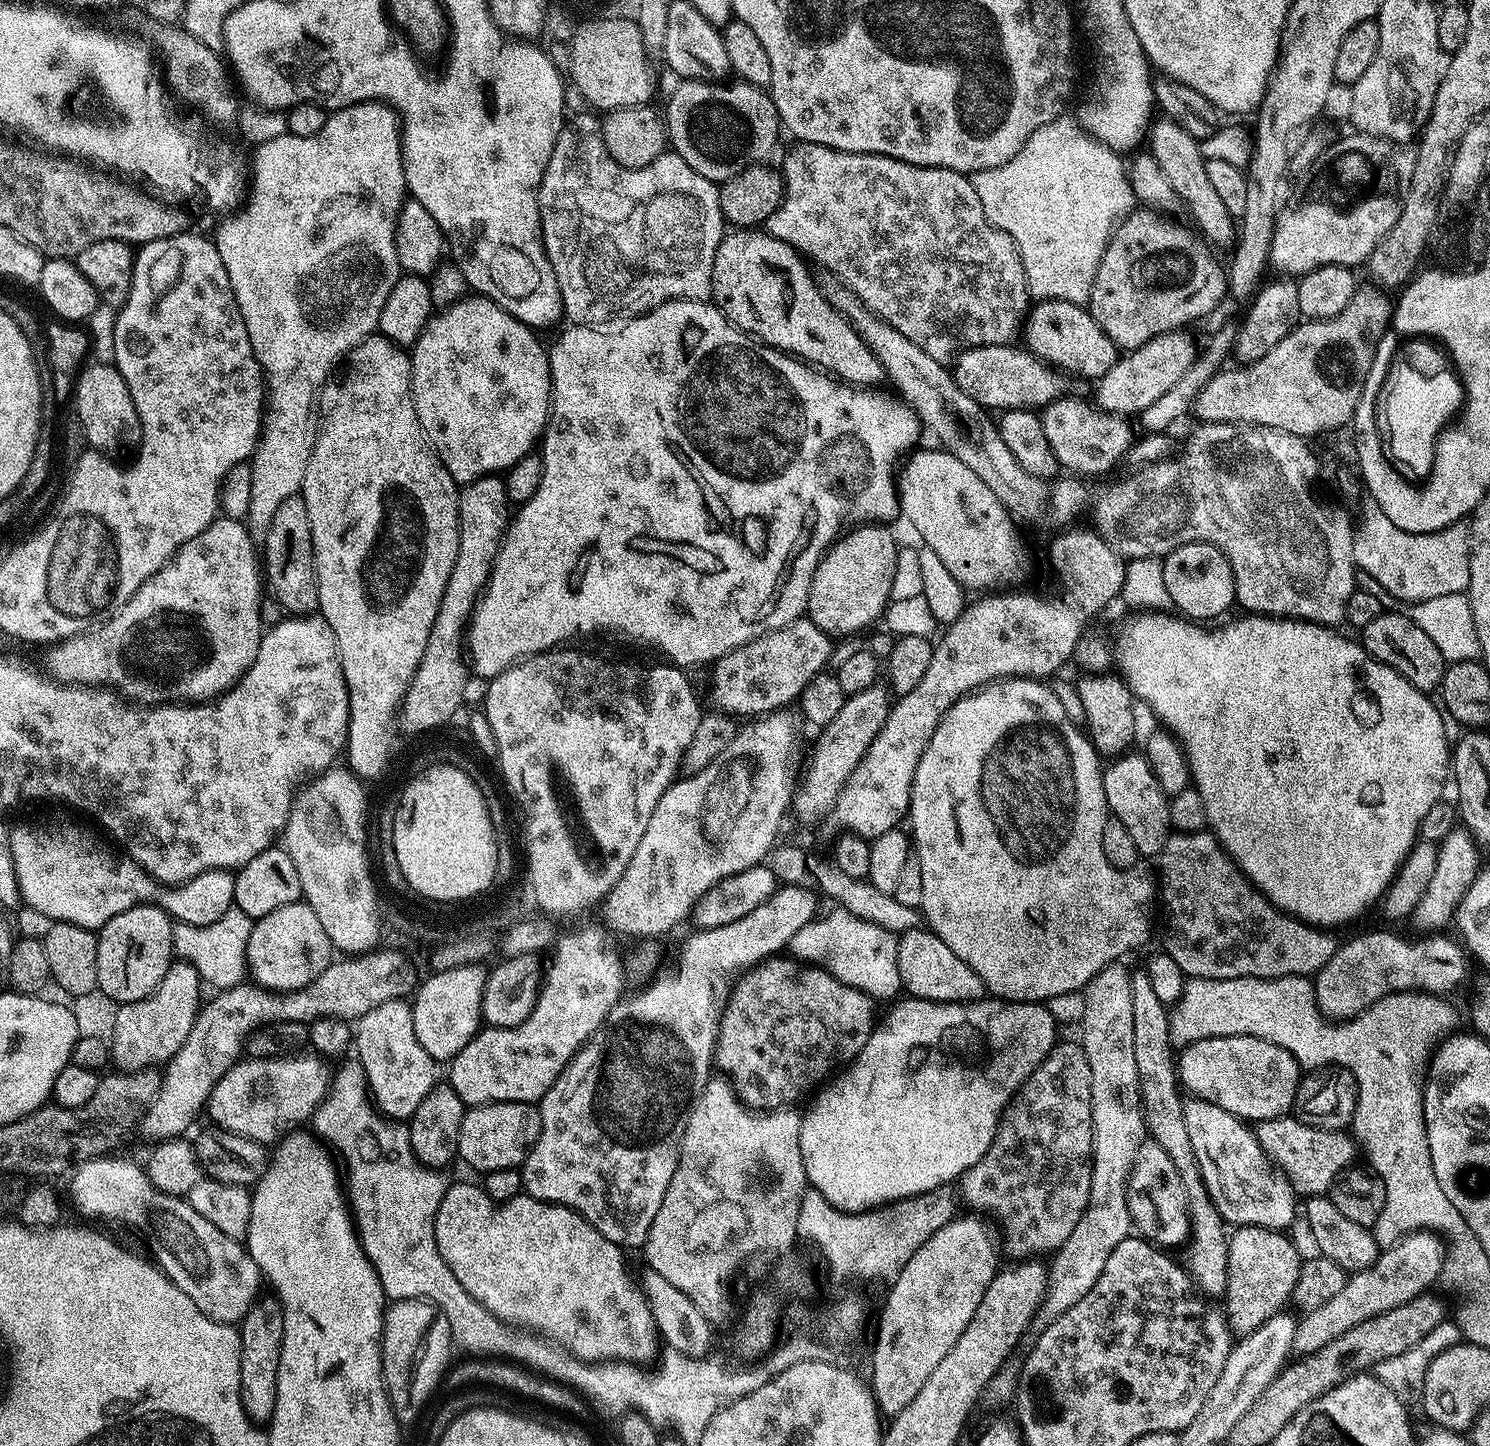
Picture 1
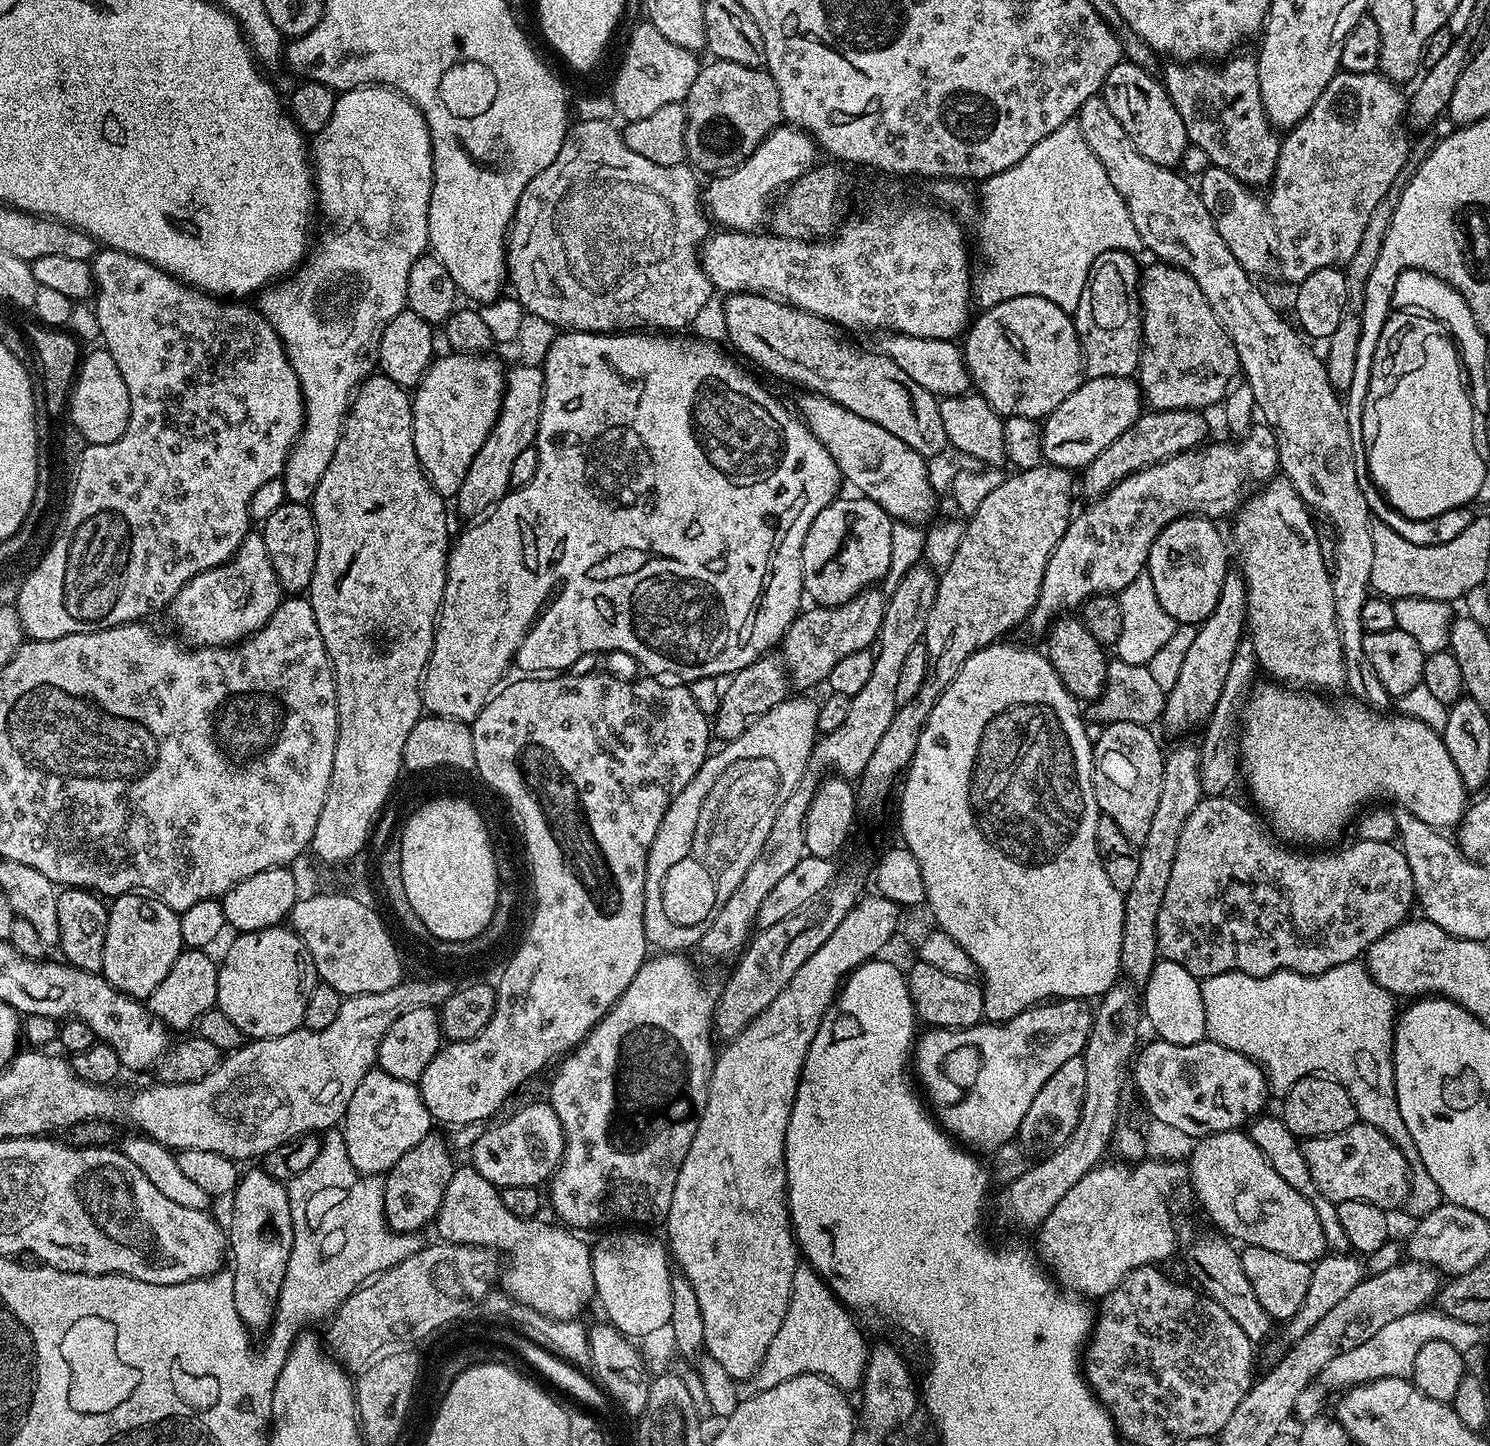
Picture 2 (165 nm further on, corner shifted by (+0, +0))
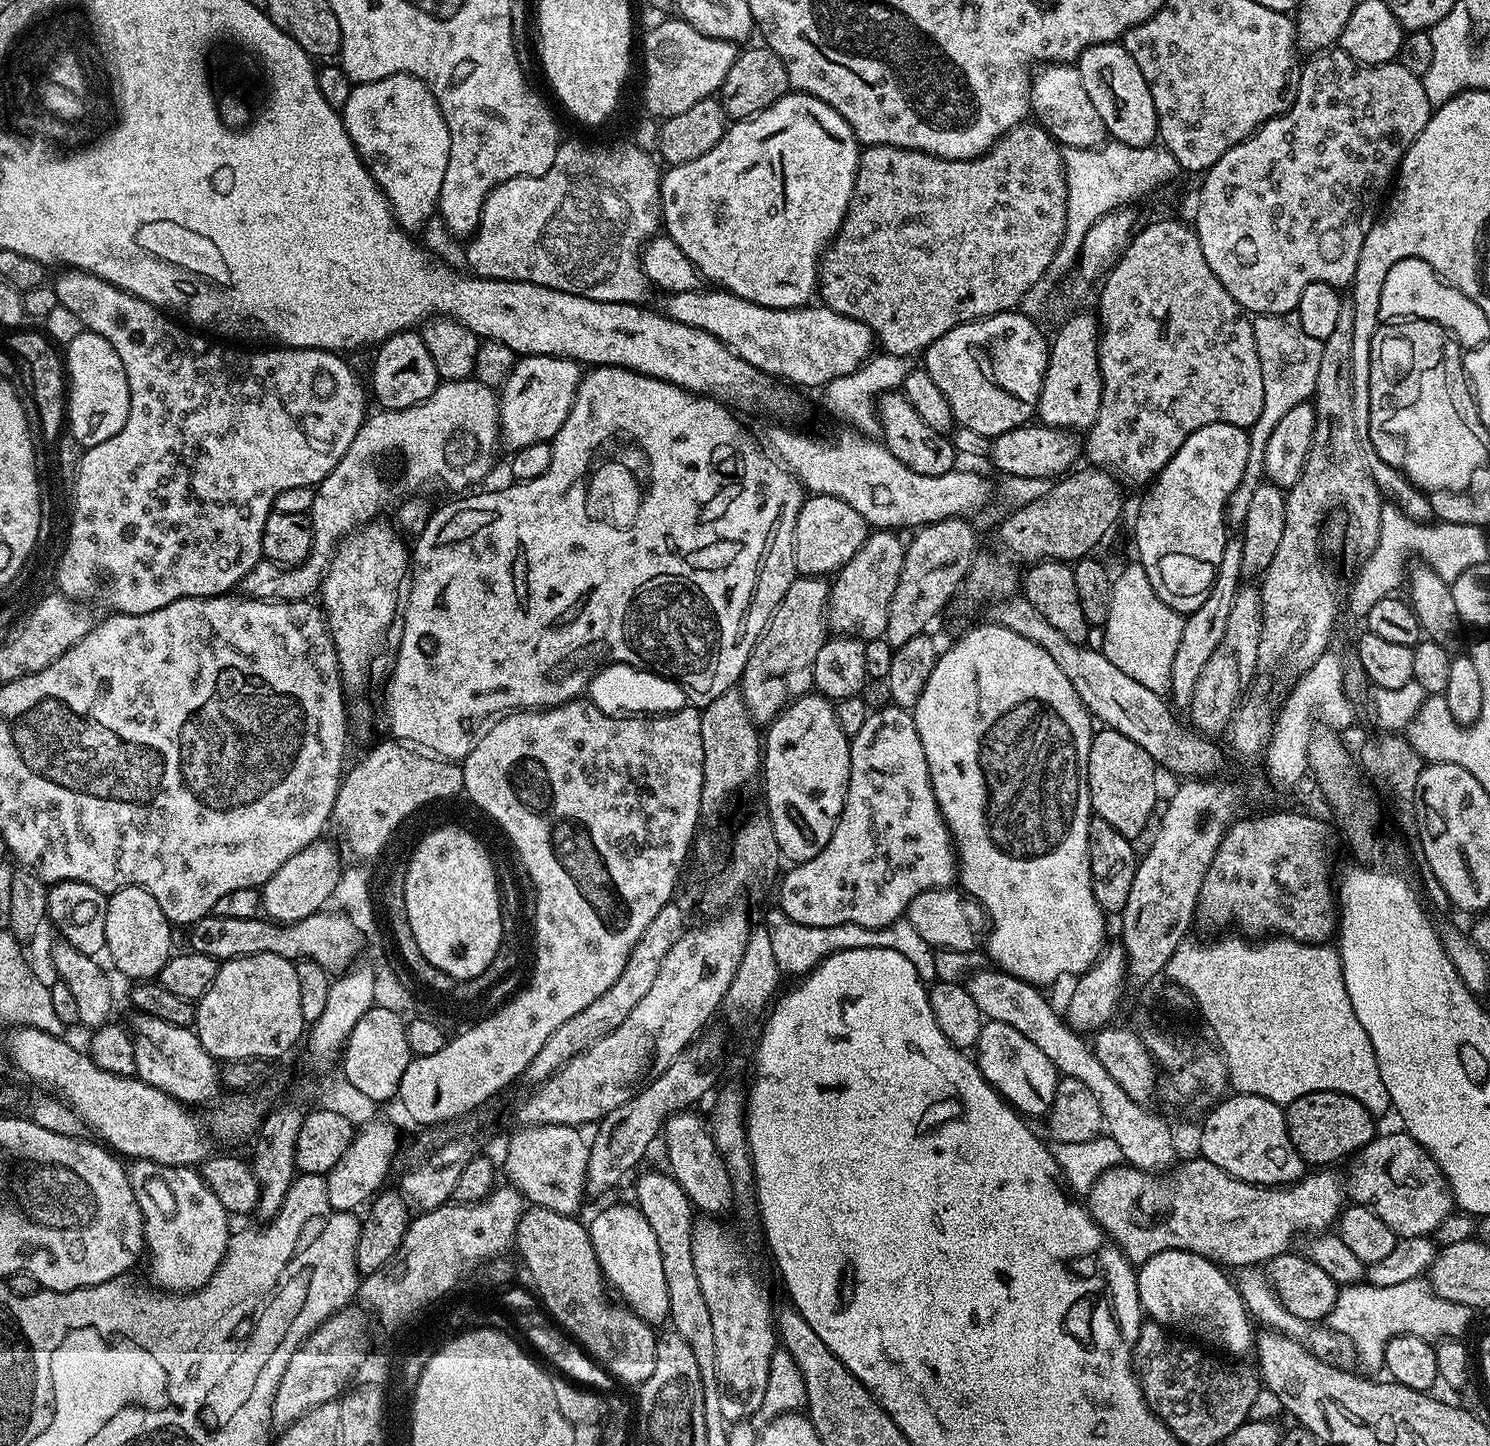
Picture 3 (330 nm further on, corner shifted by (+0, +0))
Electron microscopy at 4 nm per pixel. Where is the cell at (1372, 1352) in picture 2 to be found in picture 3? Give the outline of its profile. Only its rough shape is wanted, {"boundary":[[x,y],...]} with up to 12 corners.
{"boundary":[[1427,1279],[1337,1291],[1326,1324],[1364,1368],[1386,1342],[1460,1338],[1474,1309]]}

